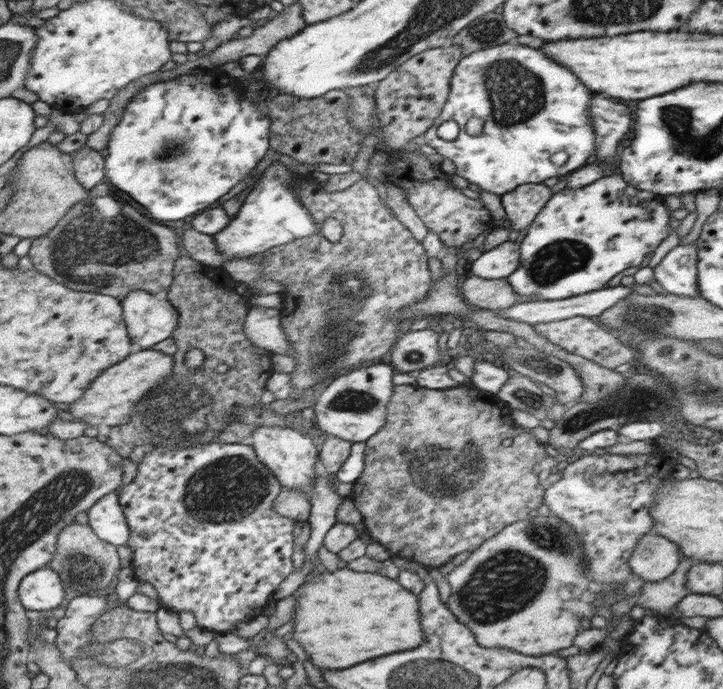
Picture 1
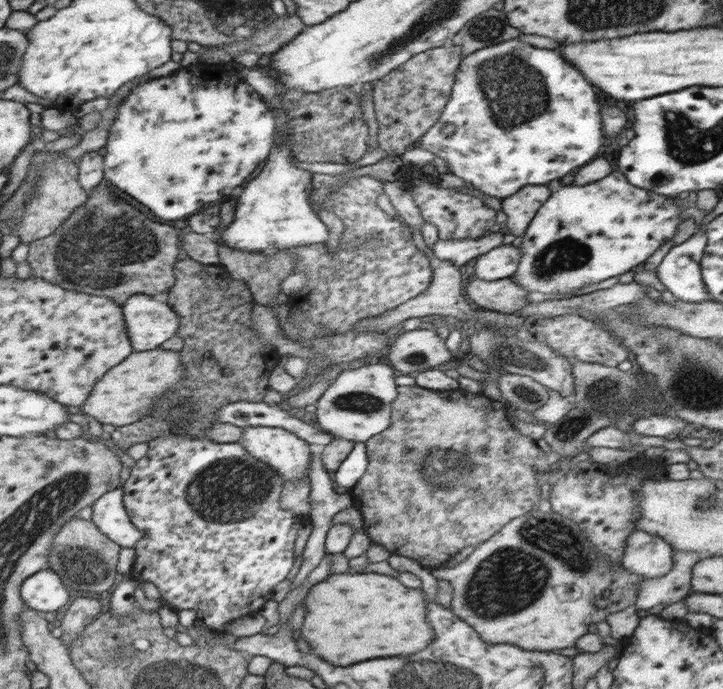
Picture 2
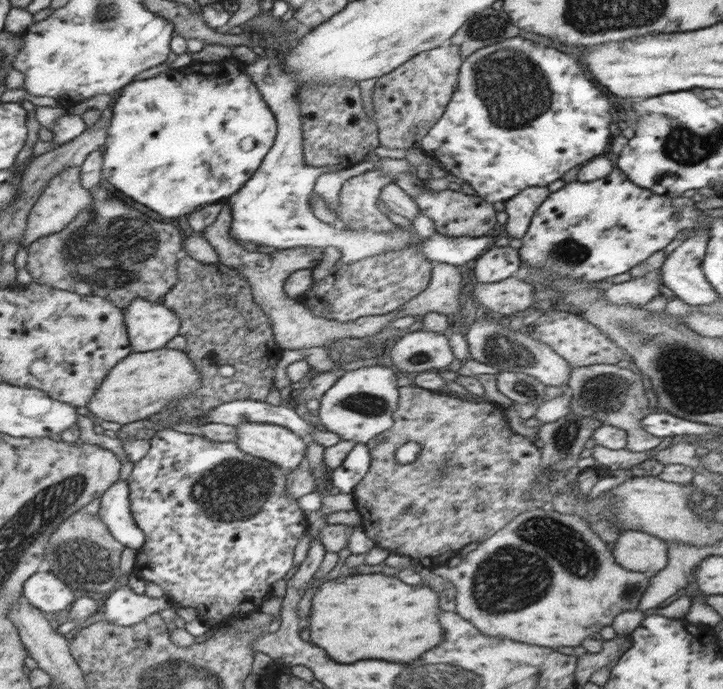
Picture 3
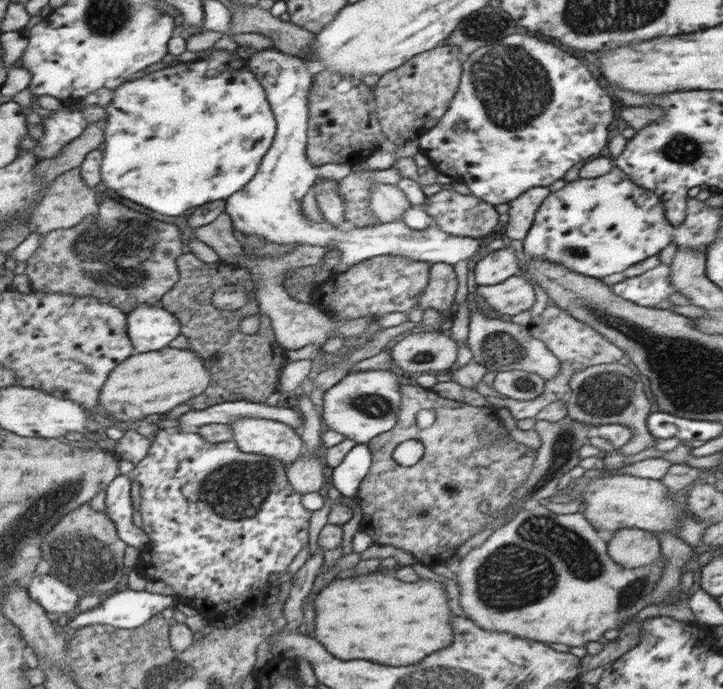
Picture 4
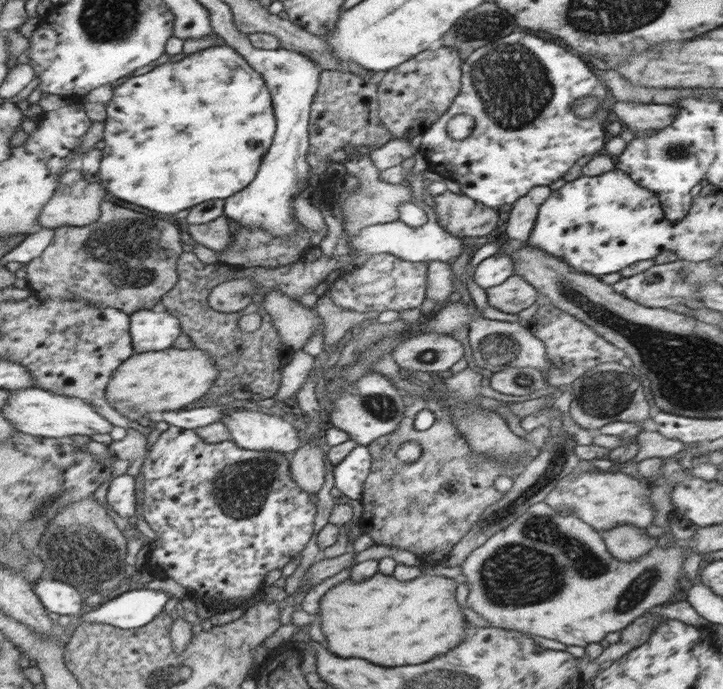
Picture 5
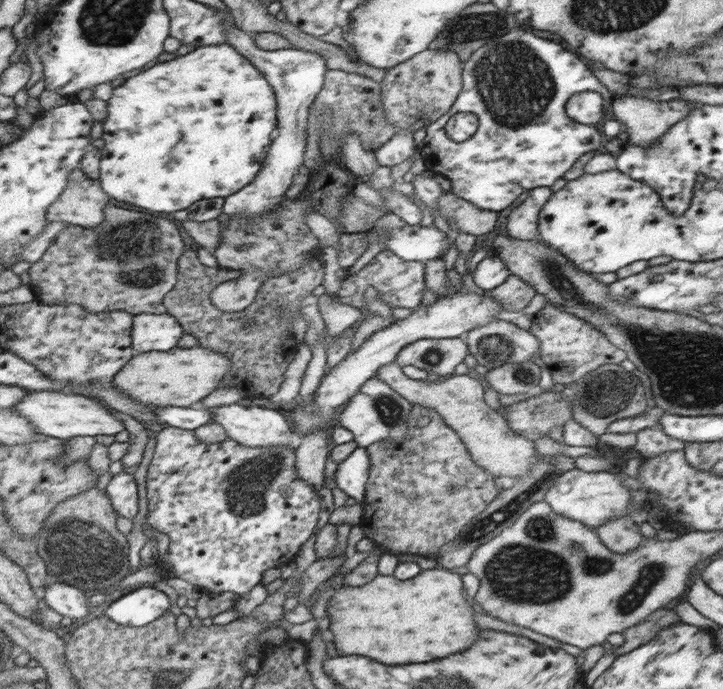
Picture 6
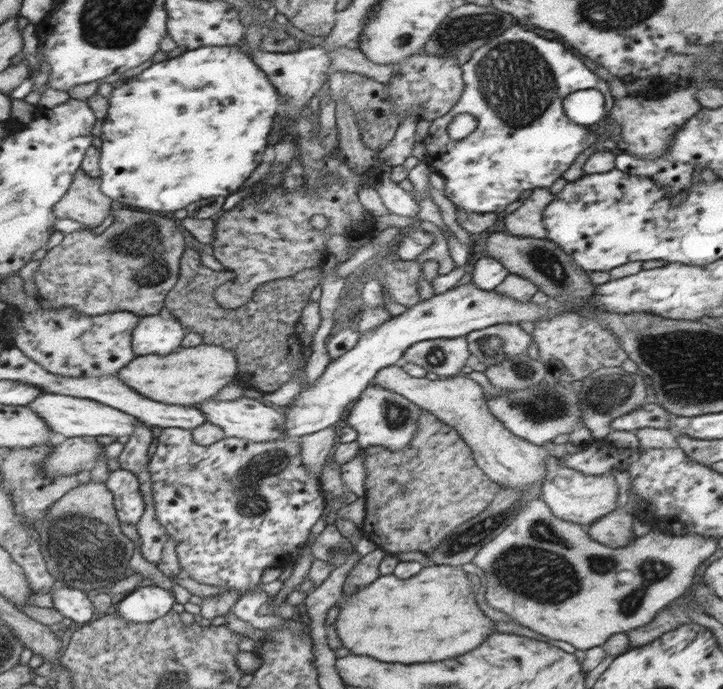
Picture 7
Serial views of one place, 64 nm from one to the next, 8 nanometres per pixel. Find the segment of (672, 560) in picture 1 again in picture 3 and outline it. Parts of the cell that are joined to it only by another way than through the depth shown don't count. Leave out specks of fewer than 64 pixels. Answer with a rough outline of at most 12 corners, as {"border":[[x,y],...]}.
{"border":[[621,530],[610,552],[628,571],[667,565],[666,542]]}

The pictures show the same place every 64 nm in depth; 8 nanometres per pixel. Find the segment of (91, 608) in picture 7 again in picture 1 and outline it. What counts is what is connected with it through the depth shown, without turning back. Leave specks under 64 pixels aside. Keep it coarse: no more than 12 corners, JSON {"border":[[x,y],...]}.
{"border":[[52,565],[22,580],[19,597],[30,613],[55,610],[67,592]]}

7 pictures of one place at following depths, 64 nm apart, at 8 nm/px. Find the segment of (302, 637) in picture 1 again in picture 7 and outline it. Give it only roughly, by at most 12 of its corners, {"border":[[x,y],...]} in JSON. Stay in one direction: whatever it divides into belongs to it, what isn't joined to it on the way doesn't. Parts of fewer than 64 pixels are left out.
{"border":[[460,566],[341,596],[353,654],[439,662],[495,632]]}

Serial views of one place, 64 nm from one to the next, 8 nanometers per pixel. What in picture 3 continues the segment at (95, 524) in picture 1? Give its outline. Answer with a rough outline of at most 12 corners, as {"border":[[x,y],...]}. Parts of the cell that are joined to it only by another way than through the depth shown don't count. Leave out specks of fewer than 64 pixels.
{"border":[[129,481],[101,498],[97,515],[115,539],[139,550],[147,537],[135,522]]}

